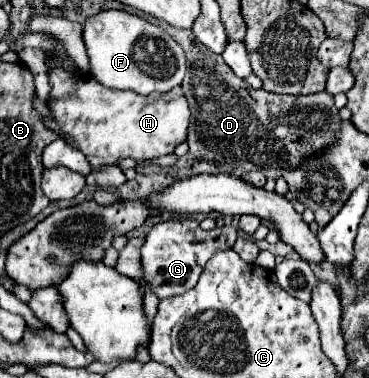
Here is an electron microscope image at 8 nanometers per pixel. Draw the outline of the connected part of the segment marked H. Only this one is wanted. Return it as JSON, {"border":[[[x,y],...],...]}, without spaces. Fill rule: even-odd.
{"border":[[[46,50],[50,56],[50,116],[44,118],[46,128],[60,134],[64,140],[68,140],[76,150],[80,150],[92,170],[100,170],[104,166],[118,166],[122,158],[134,158],[134,160],[152,160],[158,156],[172,154],[176,144],[186,140],[188,122],[190,122],[190,108],[186,104],[186,98],[182,96],[182,88],[174,88],[164,94],[150,94],[142,96],[136,92],[122,92],[102,86],[96,78],[78,74],[62,64],[62,58],[56,56],[54,50]]]}

